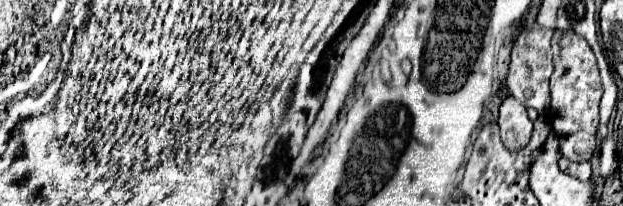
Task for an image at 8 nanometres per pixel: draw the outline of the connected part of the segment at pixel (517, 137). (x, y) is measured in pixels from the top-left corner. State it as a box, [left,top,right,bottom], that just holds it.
[498,96,532,152]

